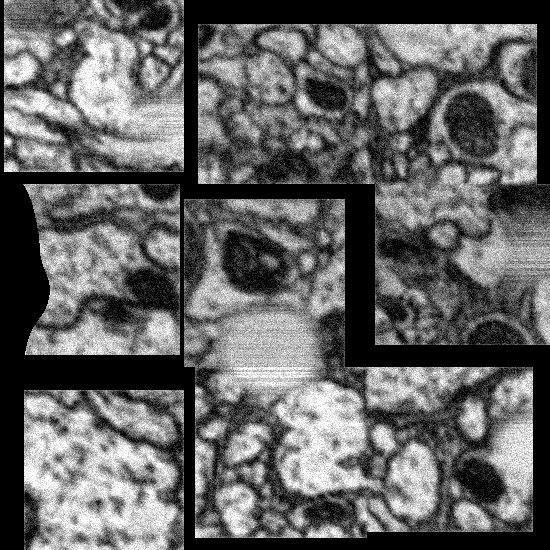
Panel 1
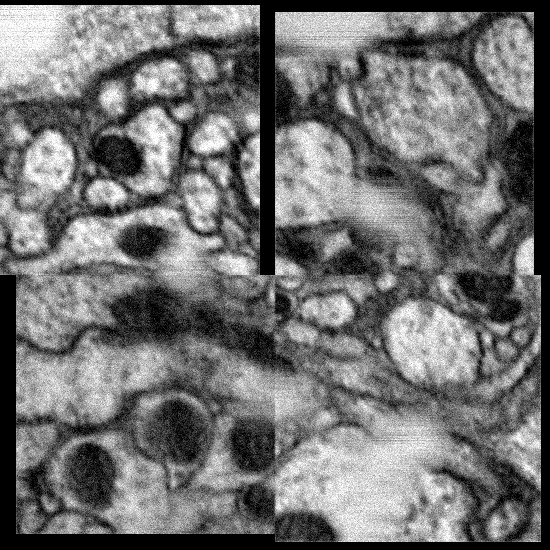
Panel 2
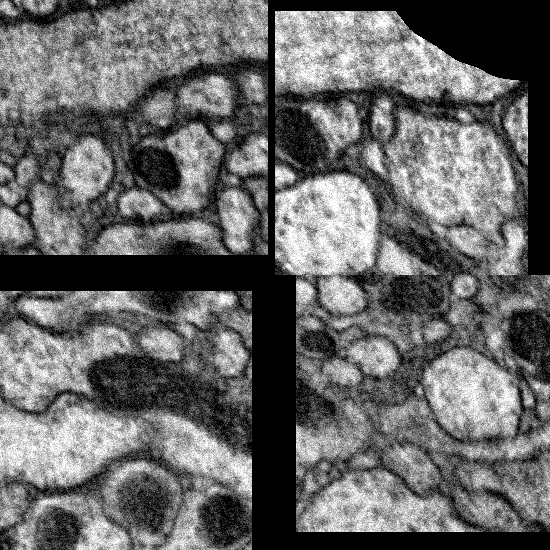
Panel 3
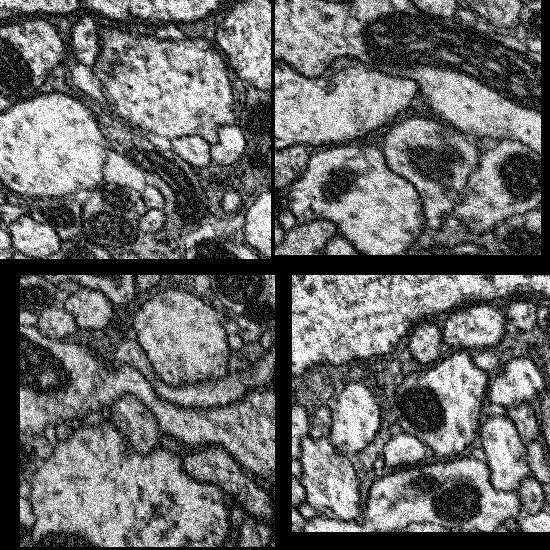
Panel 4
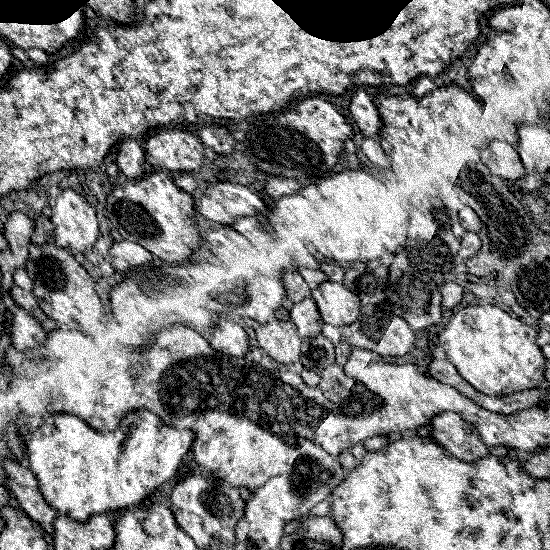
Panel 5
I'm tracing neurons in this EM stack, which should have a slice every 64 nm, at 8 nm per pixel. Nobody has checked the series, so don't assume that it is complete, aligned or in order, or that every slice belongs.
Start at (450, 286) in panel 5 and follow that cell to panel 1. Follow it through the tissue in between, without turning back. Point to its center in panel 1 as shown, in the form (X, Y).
(67, 37)

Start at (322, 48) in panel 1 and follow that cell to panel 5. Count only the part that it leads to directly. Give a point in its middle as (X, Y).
(335, 306)

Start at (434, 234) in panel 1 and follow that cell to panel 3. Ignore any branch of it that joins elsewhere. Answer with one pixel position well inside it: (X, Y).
(467, 241)

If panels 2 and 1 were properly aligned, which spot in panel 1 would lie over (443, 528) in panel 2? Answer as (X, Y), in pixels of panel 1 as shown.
(150, 498)

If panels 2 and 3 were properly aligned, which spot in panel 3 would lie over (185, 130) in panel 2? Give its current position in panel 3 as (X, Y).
(225, 147)

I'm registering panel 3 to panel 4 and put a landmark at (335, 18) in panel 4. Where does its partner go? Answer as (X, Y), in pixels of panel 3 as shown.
(62, 353)

